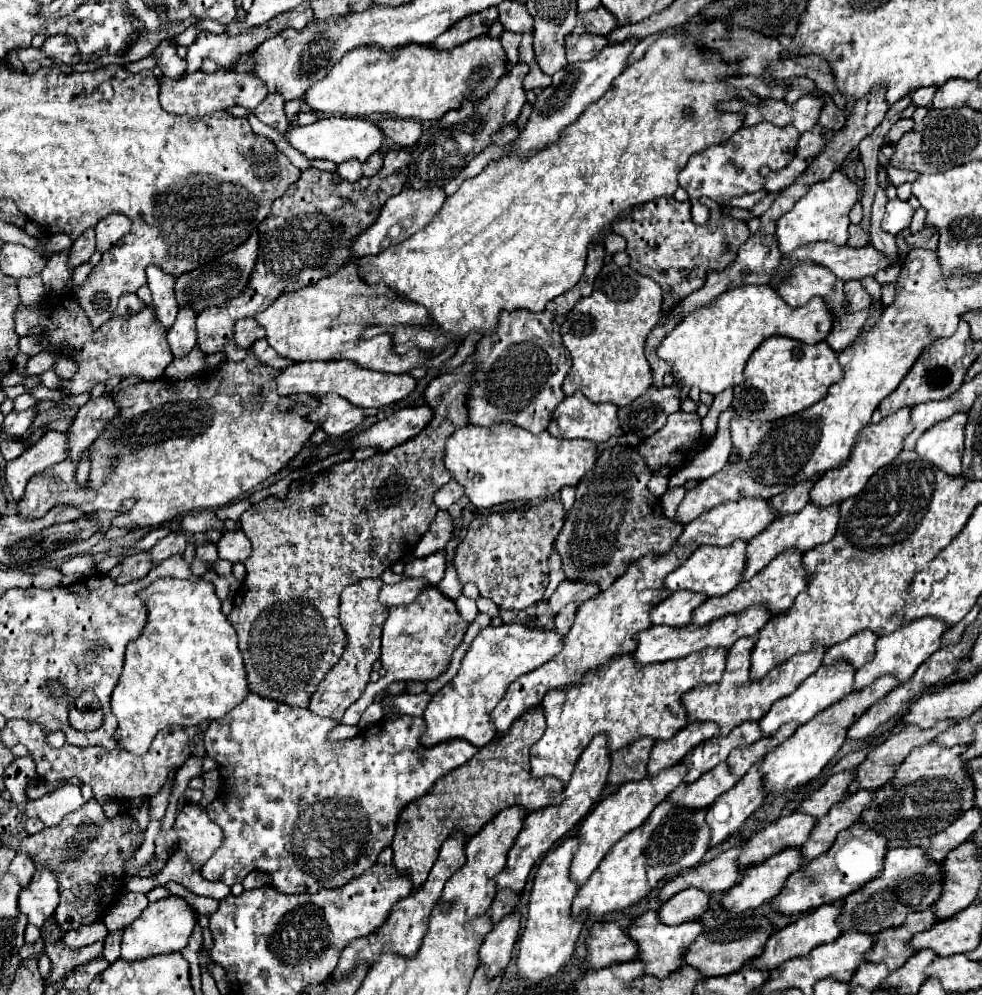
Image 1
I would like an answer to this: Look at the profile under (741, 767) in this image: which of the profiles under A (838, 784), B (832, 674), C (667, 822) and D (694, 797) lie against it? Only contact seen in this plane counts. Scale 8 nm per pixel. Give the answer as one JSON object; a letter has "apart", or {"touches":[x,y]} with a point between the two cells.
{"A":"apart","B":{"touches":[780,727]},"C":"apart","D":{"touches":[731,770]}}

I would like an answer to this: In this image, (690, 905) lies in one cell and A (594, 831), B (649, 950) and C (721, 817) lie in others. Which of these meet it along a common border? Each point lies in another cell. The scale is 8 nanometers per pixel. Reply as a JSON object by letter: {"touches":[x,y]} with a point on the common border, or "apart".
{"A":"apart","B":{"touches":[673,925]},"C":"apart"}

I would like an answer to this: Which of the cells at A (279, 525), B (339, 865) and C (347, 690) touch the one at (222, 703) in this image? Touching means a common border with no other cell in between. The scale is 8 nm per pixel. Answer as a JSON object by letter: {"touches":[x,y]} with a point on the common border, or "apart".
{"A":{"touches":[239,652]},"B":{"touches":[231,709]},"C":"apart"}

